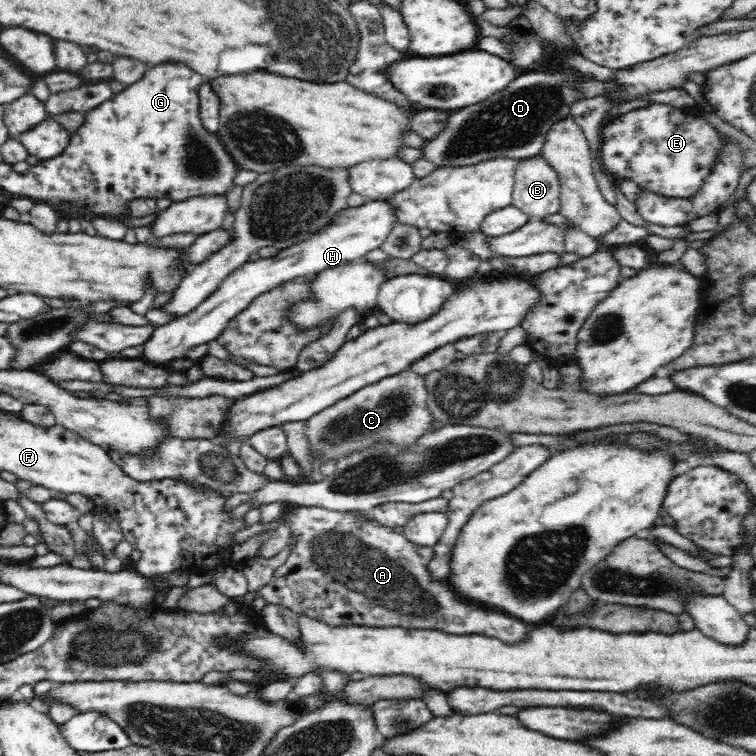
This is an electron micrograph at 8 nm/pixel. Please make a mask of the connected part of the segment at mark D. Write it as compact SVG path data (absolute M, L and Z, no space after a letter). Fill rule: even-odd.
M542 72L522 73L510 86L494 98L488 98L486 102L462 108L454 114L450 114L448 128L434 140L428 142L424 148L425 158L439 166L470 166L492 158L516 158L527 159L540 155L543 148L546 134L550 131L550 126L562 118L570 115L570 105L577 100L581 100L579 90L575 90L575 84L563 74L542 74Z

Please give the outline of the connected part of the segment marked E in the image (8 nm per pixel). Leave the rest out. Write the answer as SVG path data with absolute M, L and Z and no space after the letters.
M657 103L648 108L638 108L626 114L614 116L609 122L603 124L599 138L600 147L593 158L614 180L617 182L632 180L647 191L668 198L682 199L689 199L701 189L721 152L728 144L734 144L728 135L718 132L705 118L700 118L696 114L684 115L684 108Z

